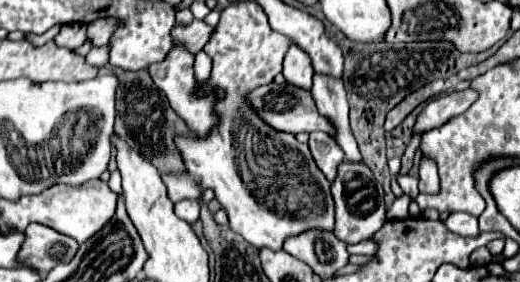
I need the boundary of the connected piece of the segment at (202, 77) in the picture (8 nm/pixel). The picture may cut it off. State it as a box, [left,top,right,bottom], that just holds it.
[195,50,211,82]

